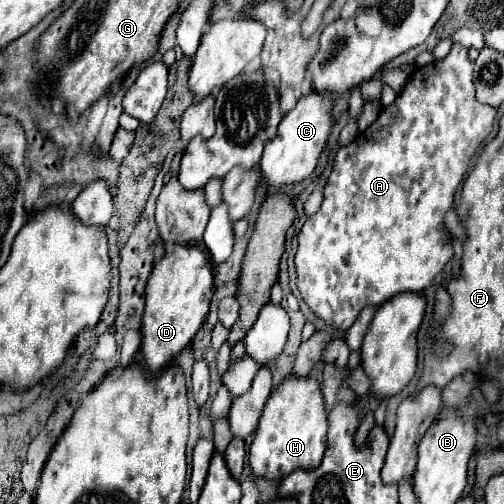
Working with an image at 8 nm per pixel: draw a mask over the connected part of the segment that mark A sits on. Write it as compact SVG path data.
M453 44L451 52L439 60L433 62L429 66L417 68L405 88L399 92L399 96L395 98L395 102L391 106L387 106L379 118L377 124L369 126L363 134L359 134L349 146L341 148L335 156L335 164L333 164L333 172L329 176L329 182L323 190L323 202L321 208L315 216L311 216L309 220L305 220L301 232L299 232L299 250L295 254L295 268L297 268L297 286L301 292L301 298L305 300L305 304L311 308L311 312L321 318L327 324L333 324L341 330L351 328L351 324L355 322L355 318L359 316L359 312L365 306L381 306L385 300L389 300L395 294L401 292L423 292L425 288L431 286L433 278L445 268L445 264L453 258L453 240L449 238L449 234L445 234L443 230L443 222L445 222L445 214L449 210L453 210L453 198L455 192L471 164L471 158L475 156L477 148L487 140L487 136L493 130L493 122L495 122L497 110L493 106L481 104L475 98L475 84L473 84L473 64L467 56L467 50L459 44Z

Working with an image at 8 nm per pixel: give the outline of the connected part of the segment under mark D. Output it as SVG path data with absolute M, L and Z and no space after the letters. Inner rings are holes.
M175 244L173 252L165 254L155 264L151 280L147 282L147 302L143 312L143 342L141 352L149 370L157 372L167 364L179 350L191 344L193 336L207 318L209 302L213 296L213 264L199 246Z

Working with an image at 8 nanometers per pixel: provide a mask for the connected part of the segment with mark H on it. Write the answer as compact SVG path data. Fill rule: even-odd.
M293 374L287 376L271 392L259 418L255 440L249 448L249 462L253 474L269 480L279 480L289 476L297 468L317 468L327 450L327 430L329 422L319 382L315 378L299 378Z

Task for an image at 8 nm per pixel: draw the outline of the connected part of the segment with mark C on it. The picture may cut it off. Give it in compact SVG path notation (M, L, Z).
M311 92L309 96L301 96L297 100L295 108L283 116L275 138L271 138L265 144L259 168L267 184L273 184L273 186L295 184L305 180L315 170L319 154L325 148L333 128L331 112L333 112L331 96L319 96L319 92Z

